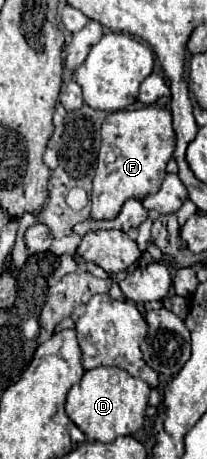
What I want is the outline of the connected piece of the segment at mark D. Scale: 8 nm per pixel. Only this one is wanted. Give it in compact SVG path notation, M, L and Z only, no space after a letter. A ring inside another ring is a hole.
M97 367L85 371L81 381L69 389L65 411L69 419L87 435L87 439L99 443L111 443L117 437L131 435L143 427L149 391L151 389L145 381L131 377L123 369Z

